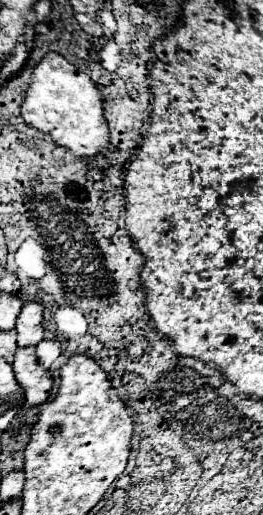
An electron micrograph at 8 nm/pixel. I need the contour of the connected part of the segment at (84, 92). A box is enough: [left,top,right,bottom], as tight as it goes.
[21,52,109,158]

